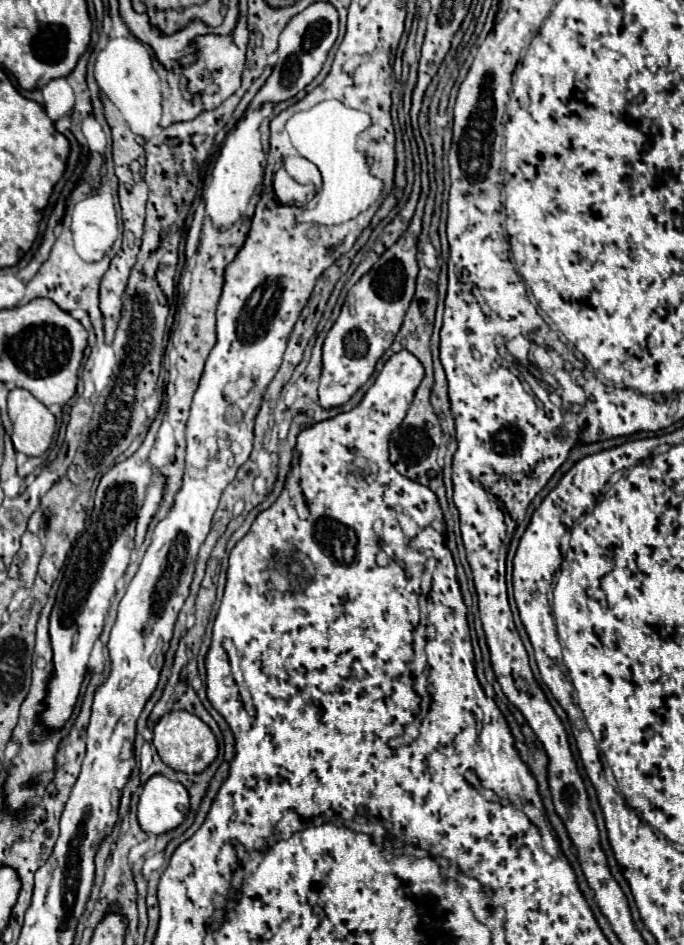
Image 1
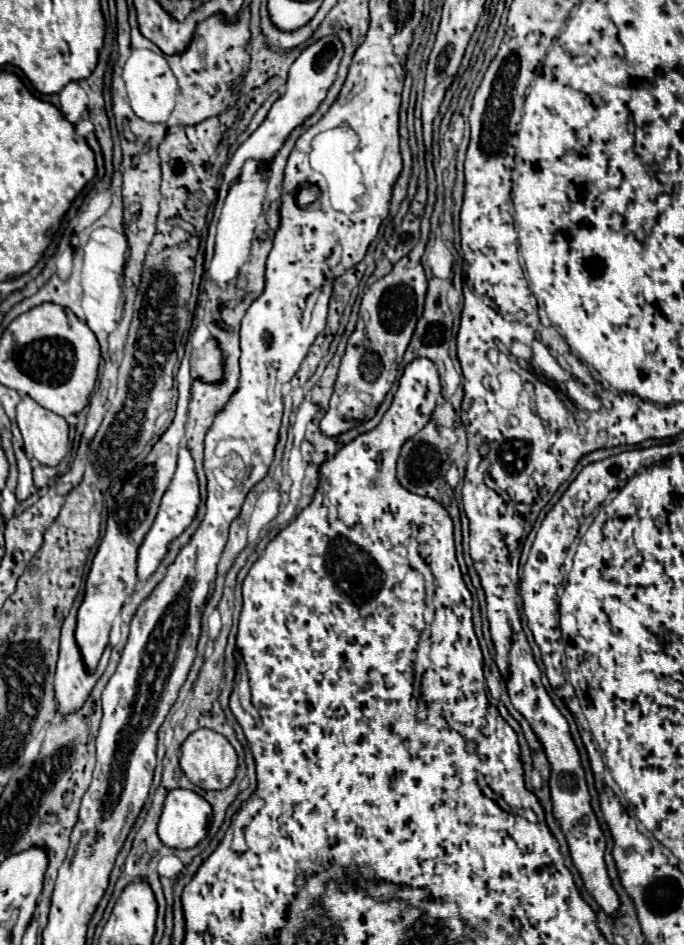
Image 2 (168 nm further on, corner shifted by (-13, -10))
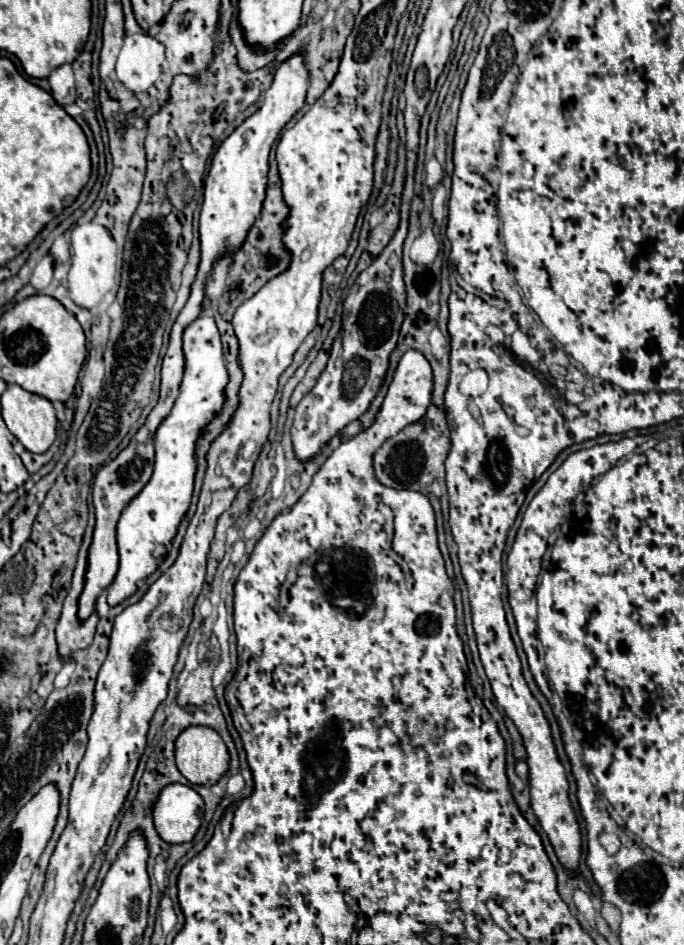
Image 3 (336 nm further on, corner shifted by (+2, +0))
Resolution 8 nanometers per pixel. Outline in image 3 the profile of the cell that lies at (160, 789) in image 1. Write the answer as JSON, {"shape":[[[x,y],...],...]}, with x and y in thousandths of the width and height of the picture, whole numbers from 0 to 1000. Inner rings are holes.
{"shape":[[[247,830],[224,855],[227,876],[247,893],[279,891],[294,876],[294,857],[297,844],[279,832]]]}

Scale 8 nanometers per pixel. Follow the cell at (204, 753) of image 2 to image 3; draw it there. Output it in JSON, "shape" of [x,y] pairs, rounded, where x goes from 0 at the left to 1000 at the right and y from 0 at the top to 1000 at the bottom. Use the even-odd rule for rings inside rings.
{"shape":[[[282,768],[265,775],[256,787],[262,817],[291,832],[311,832],[335,815],[335,796],[311,770]]]}

